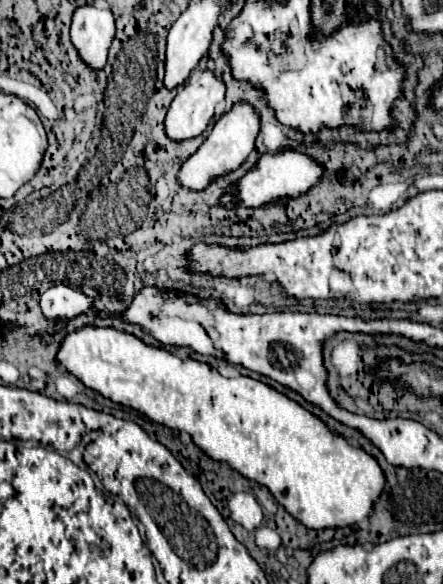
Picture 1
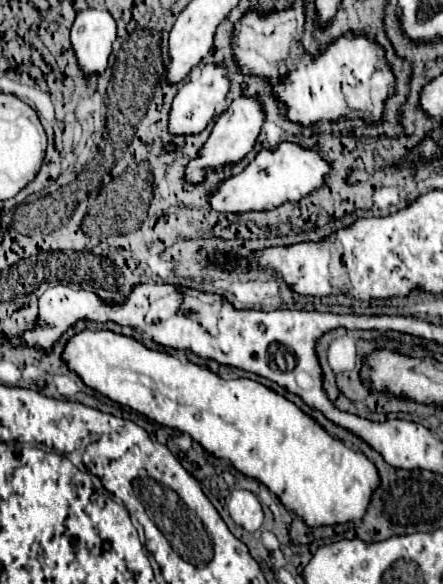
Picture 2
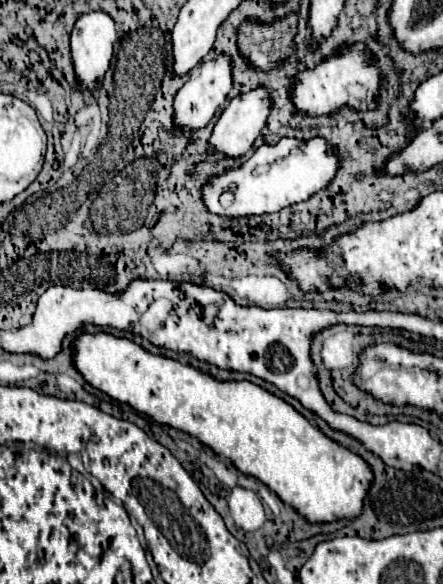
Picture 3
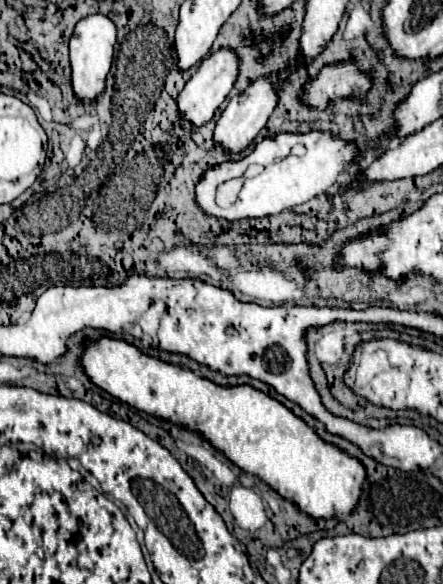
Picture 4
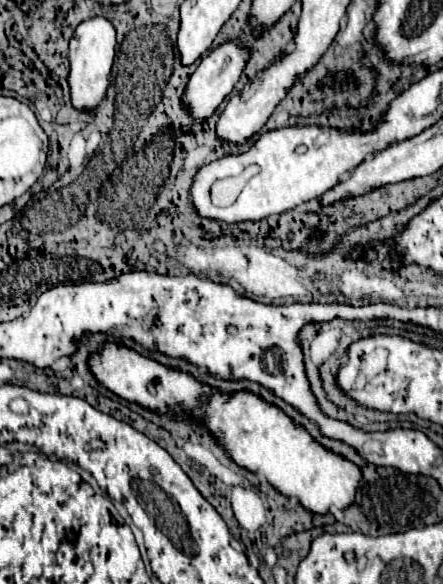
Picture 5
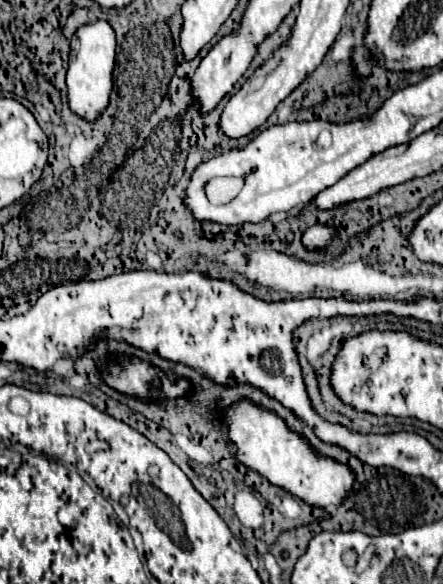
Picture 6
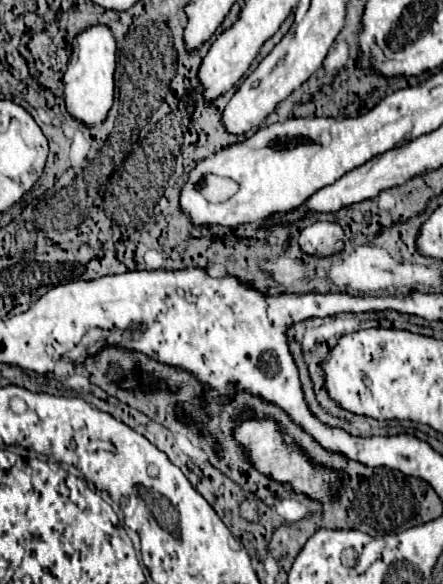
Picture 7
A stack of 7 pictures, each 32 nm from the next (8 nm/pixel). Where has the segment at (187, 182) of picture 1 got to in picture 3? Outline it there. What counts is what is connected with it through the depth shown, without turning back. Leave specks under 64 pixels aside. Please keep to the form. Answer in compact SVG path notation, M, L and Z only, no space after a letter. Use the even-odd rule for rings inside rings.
M256 88L256 90L250 90L248 94L232 98L230 106L220 114L220 118L214 126L214 132L208 140L206 160L218 162L222 158L240 158L242 154L246 154L252 148L254 140L258 138L260 130L264 128L268 112L270 112L270 100L268 100L268 92L264 88Z

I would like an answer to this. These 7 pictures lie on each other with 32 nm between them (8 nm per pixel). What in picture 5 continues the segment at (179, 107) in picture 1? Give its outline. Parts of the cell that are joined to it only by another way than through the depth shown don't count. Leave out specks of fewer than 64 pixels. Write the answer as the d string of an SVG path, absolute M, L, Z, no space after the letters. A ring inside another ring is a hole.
M224 42L216 50L212 50L210 54L206 54L202 58L200 66L190 76L190 80L186 84L186 90L182 94L182 106L188 110L188 114L192 116L194 122L204 122L216 112L216 108L224 102L224 98L236 86L236 82L238 82L238 78L244 70L246 58L248 58L248 52L242 46L238 46L236 42Z

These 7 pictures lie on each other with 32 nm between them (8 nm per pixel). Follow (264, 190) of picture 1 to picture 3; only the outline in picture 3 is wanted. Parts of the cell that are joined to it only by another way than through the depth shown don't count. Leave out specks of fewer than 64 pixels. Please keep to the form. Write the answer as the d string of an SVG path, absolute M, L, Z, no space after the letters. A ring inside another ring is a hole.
M282 138L278 144L262 144L254 156L238 170L230 170L224 176L212 178L210 184L204 186L204 202L210 212L224 214L224 216L248 216L248 214L268 214L278 212L284 206L298 204L308 200L312 194L324 190L338 170L338 158L330 154L332 148L322 138L314 138L310 142ZM258 166L258 174L254 168ZM228 186L236 186L234 204L222 206L220 194Z

